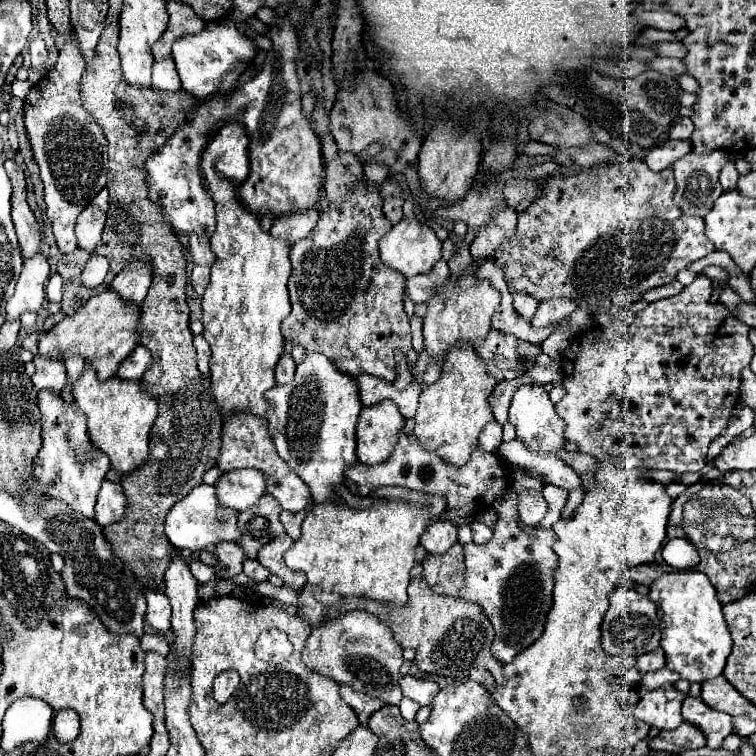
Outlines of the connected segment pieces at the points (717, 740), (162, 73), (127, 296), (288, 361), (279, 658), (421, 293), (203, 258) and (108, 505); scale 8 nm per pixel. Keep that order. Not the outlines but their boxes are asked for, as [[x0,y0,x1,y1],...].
[[683,694,731,750],[153,58,181,90],[111,262,153,304],[275,354,295,384],[255,630,291,662],[405,260,451,304],[189,234,215,264],[95,480,127,526]]

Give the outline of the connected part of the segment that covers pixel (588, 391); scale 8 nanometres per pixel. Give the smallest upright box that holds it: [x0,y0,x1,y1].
[555,276,753,474]

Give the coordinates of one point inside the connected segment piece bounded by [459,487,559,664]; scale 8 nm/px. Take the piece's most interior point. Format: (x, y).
(511, 577)

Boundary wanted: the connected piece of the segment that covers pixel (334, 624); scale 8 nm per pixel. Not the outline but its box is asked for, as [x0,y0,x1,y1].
[301,612,401,704]

